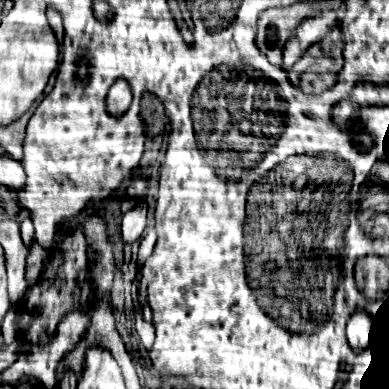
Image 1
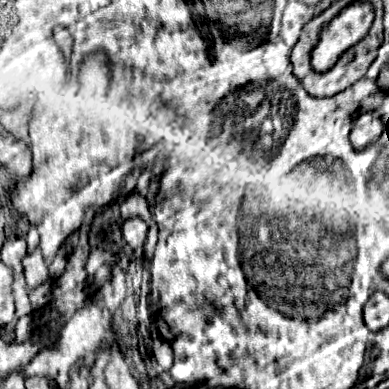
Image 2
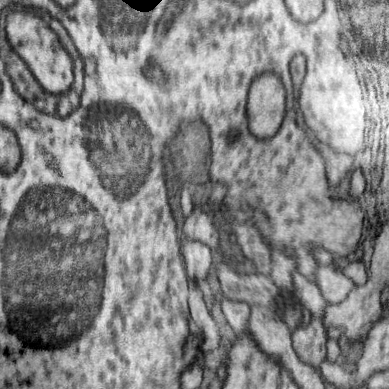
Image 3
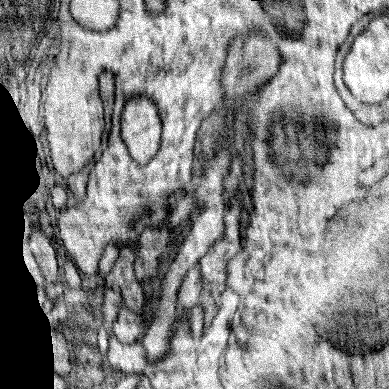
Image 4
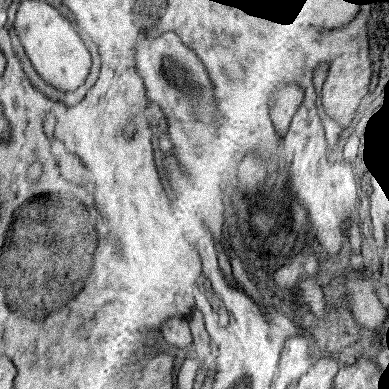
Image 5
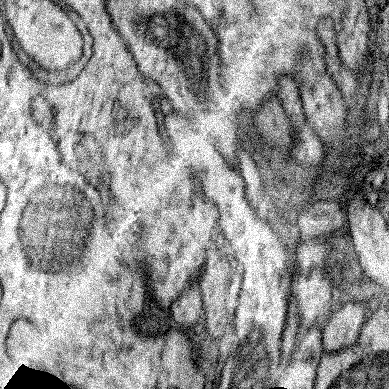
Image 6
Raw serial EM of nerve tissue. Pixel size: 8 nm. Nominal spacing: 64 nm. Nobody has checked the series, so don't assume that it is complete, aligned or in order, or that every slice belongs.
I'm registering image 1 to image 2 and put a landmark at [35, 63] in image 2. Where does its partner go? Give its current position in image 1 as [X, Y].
[31, 45]

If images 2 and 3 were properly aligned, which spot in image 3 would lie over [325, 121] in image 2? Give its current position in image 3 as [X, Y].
[46, 138]

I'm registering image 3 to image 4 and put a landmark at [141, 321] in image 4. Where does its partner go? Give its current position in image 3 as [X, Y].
[282, 307]

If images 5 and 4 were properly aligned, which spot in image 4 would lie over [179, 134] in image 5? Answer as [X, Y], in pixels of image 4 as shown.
[232, 142]

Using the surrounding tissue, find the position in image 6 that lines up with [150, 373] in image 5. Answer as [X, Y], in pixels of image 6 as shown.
[166, 363]

